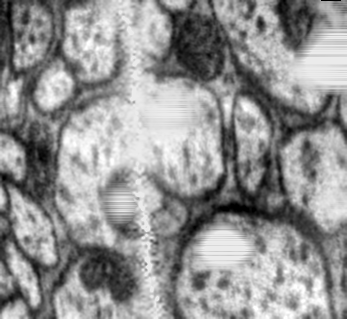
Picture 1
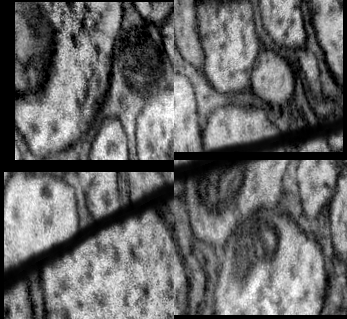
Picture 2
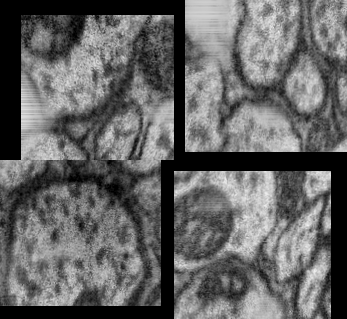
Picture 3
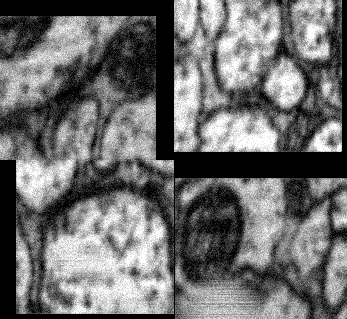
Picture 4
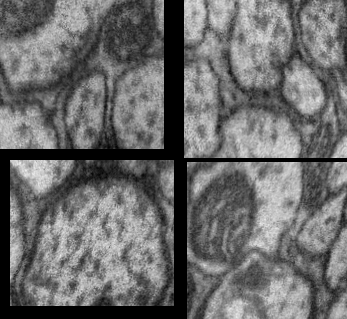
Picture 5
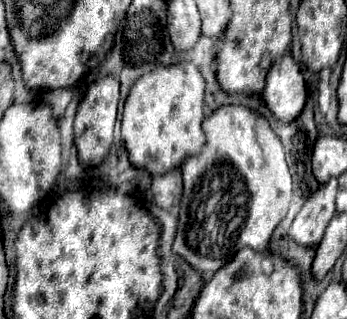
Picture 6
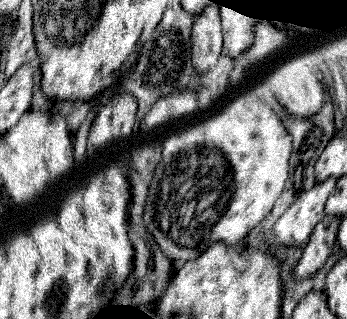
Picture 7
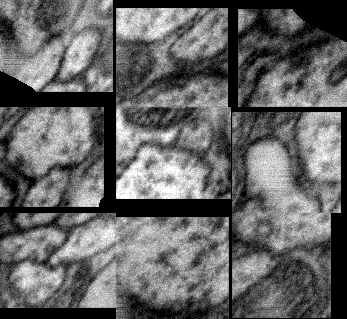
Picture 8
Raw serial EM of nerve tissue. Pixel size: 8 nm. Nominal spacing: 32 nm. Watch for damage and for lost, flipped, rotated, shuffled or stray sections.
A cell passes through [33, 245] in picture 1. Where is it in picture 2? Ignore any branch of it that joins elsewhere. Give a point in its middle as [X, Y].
[318, 170]

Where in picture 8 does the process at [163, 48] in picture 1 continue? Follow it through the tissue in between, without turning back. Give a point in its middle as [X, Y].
[77, 57]

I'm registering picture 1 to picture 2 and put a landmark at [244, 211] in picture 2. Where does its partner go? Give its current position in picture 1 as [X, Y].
[110, 246]

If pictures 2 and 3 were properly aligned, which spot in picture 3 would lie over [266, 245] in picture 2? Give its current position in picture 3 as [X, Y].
[235, 287]

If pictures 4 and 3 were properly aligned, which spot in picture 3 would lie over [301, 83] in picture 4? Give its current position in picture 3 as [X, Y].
[319, 85]

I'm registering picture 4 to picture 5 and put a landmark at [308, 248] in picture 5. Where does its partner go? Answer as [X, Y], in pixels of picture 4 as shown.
[302, 259]

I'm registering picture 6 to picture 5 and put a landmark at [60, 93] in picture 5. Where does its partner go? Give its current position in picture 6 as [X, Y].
[73, 97]

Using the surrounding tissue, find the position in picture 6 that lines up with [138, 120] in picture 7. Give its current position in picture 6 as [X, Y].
[123, 95]

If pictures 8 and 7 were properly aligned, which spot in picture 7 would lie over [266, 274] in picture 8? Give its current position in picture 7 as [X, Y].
[217, 225]

